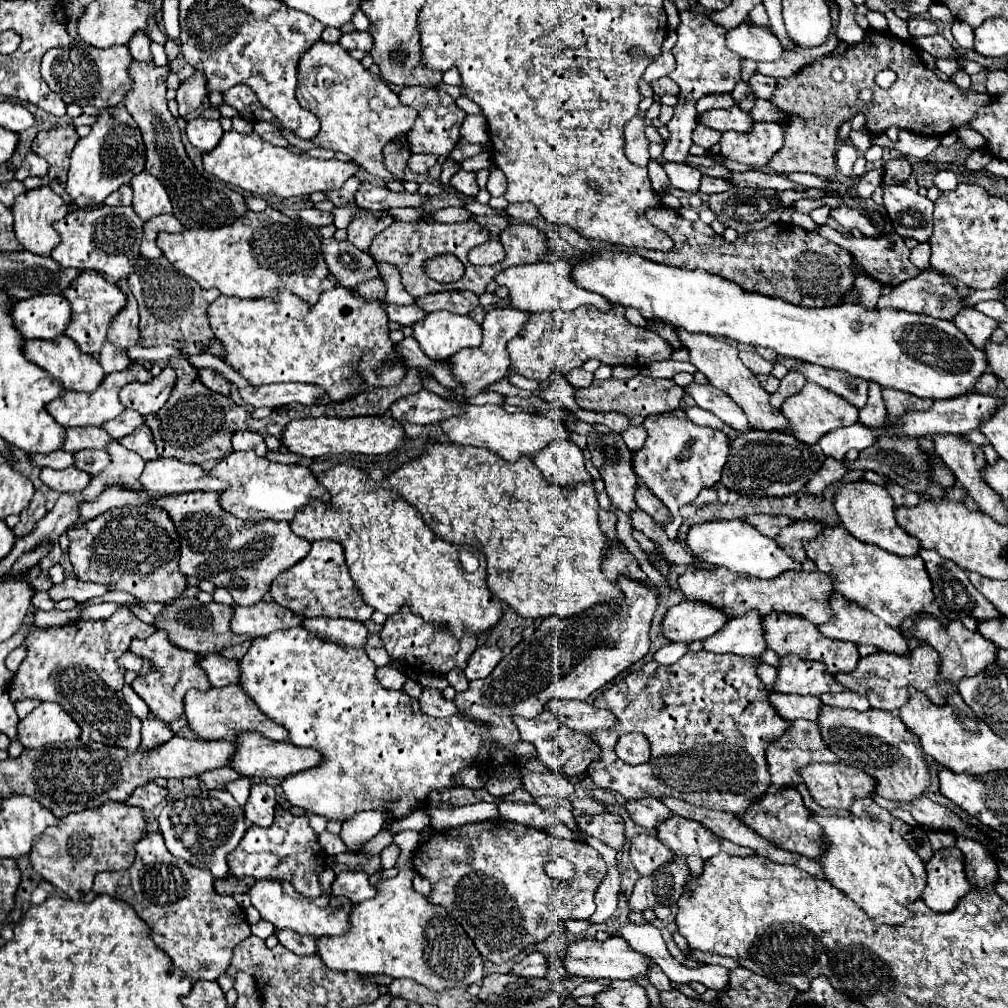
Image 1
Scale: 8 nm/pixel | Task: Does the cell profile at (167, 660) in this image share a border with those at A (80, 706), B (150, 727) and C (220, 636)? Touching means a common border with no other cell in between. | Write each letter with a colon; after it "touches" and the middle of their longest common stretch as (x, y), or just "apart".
A: touches (140, 638)
B: touches (164, 720)
C: touches (175, 645)

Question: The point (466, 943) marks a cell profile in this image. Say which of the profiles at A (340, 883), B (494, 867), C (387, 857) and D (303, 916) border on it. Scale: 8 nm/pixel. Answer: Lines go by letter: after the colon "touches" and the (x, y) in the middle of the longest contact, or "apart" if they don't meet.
A: touches (368, 898)
B: touches (460, 925)
C: touches (399, 853)
D: touches (344, 932)

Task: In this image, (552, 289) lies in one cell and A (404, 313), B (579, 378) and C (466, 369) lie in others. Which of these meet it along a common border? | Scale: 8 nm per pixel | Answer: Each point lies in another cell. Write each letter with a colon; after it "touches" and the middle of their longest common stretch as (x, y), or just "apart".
A: apart
B: apart
C: touches (521, 310)

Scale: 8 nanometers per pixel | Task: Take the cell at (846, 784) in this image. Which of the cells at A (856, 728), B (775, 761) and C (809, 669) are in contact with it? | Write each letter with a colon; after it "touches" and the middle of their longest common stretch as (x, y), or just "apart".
A: touches (863, 770)
B: touches (811, 763)
C: apart

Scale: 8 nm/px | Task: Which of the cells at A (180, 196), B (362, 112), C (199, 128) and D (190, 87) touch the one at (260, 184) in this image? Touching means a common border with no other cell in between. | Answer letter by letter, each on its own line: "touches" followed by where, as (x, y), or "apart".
A: touches (232, 185)
B: touches (355, 162)
C: touches (215, 145)
D: apart

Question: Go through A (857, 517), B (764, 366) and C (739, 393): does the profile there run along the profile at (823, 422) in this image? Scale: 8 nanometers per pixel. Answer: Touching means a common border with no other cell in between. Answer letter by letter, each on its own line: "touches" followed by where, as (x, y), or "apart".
A: apart
B: apart
C: touches (785, 418)

